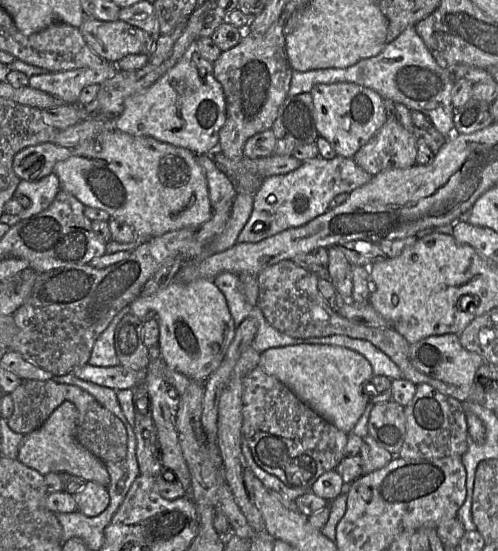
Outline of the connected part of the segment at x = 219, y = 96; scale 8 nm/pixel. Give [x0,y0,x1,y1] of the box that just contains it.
[112,43,226,155]

